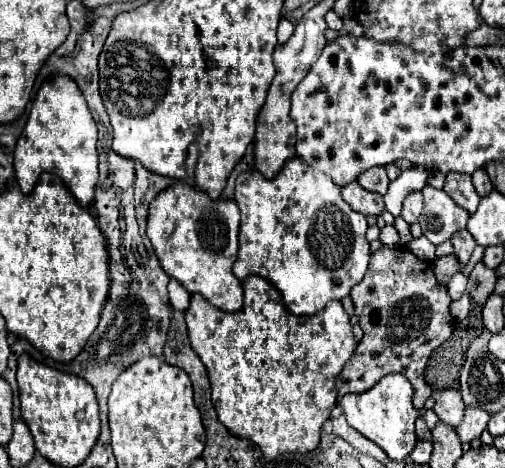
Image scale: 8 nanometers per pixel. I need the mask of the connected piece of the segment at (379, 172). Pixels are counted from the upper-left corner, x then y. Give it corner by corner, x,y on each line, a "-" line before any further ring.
374,166
370,170
366,170
364,174
358,176
358,184
364,188
364,190
370,190
370,192
376,192
380,196
386,194
388,190
388,176
386,176
386,168
384,166

